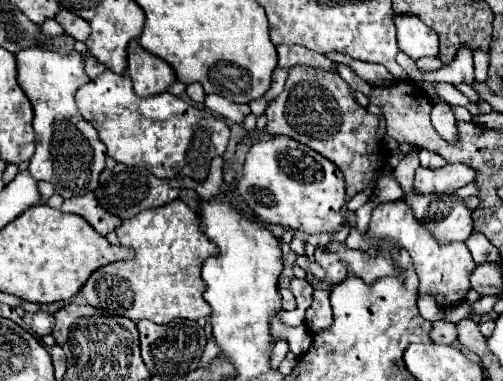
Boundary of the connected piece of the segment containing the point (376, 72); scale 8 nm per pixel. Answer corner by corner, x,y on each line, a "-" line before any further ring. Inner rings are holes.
331,52
325,54
325,56
333,60
333,62
349,66
359,78
363,78
371,86
391,86
395,82
391,72
385,66
381,66
381,64
369,64
369,62
354,60
350,56
339,52

